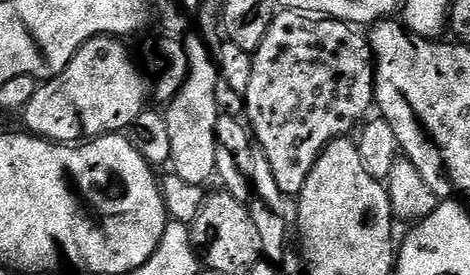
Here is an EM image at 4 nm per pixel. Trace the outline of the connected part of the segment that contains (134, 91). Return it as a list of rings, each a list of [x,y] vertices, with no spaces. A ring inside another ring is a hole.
[[[101,35],[92,37],[86,44],[80,46],[78,53],[68,63],[67,69],[63,73],[60,73],[58,77],[52,77],[50,80],[39,83],[36,94],[32,94],[32,102],[28,102],[28,106],[24,110],[24,117],[26,116],[25,127],[29,129],[35,136],[41,136],[44,140],[52,140],[56,144],[77,144],[79,142],[85,142],[91,138],[97,138],[100,136],[109,136],[111,134],[125,133],[132,126],[132,122],[136,122],[136,118],[140,118],[142,112],[147,111],[148,104],[146,99],[149,98],[150,92],[152,96],[152,88],[146,85],[146,76],[138,69],[136,61],[130,57],[130,52],[125,48],[121,39],[115,38],[112,35]]]

